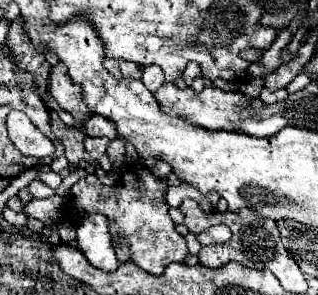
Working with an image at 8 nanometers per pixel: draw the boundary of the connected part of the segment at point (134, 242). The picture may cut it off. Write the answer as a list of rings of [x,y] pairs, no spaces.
[[[142,162],[126,164],[114,186],[104,186],[96,174],[88,174],[72,186],[72,194],[68,198],[68,220],[78,224],[80,218],[90,214],[104,214],[108,218],[108,230],[112,236],[112,244],[120,244],[126,240],[130,244],[130,260],[138,264],[142,270],[150,274],[164,274],[164,268],[172,262],[184,262],[188,248],[184,236],[178,234],[168,210],[166,202],[168,180],[154,176]]]

